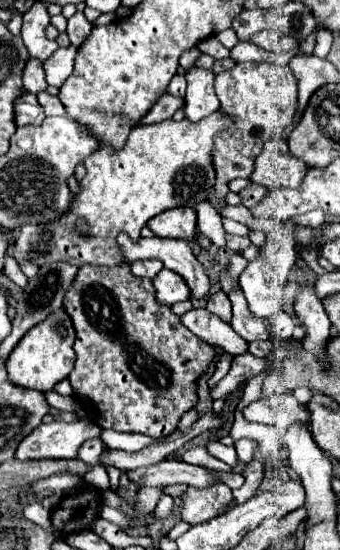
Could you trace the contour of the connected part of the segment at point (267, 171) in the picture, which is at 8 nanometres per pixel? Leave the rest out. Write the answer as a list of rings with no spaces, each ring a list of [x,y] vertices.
[[[275,136],[255,158],[255,172],[251,174],[251,180],[259,186],[265,186],[267,190],[283,186],[297,188],[305,174],[307,164],[289,152],[285,138]]]

